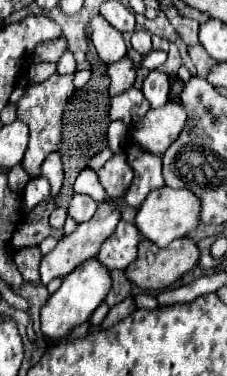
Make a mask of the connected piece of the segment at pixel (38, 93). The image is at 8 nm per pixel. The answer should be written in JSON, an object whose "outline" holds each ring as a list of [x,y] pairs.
{"outline":[[[52,74],[46,82],[42,84],[32,84],[26,90],[26,96],[18,102],[18,118],[30,128],[30,142],[28,142],[28,150],[26,156],[22,160],[24,170],[36,178],[40,174],[40,164],[44,162],[44,158],[50,152],[56,152],[60,146],[60,130],[62,130],[62,112],[64,106],[68,102],[68,98],[74,92],[74,84],[72,84],[72,76],[60,76],[60,74]]]}

